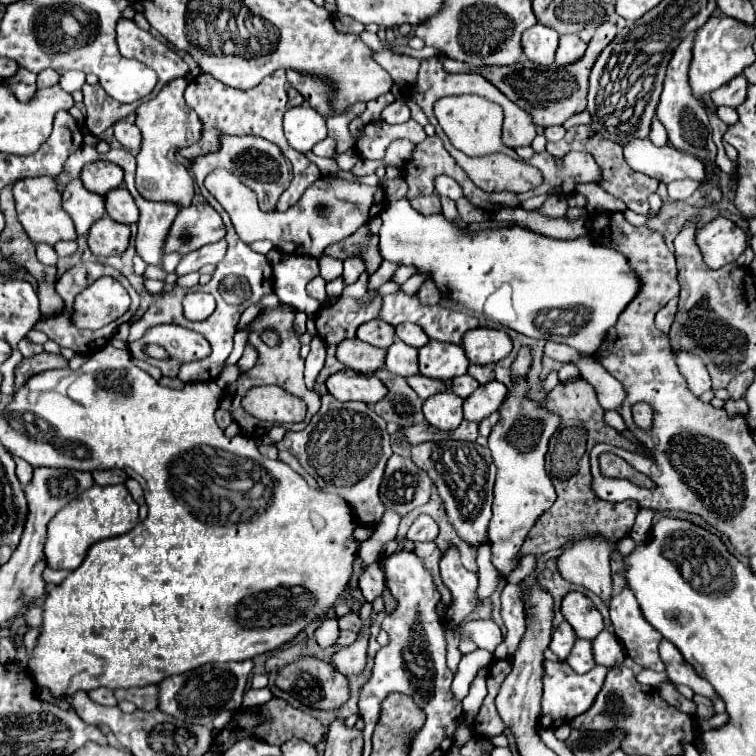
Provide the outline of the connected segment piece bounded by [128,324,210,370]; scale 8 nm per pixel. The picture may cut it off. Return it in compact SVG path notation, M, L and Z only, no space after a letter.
M158 324L158 326L148 328L140 340L134 340L128 344L130 354L148 364L156 364L156 360L142 354L142 346L148 342L154 342L154 344L160 344L166 348L166 352L172 358L170 366L174 370L178 370L178 366L182 362L206 358L208 350L210 350L210 346L208 346L206 338L202 338L202 334L198 334L190 328L184 328L184 326L176 326L176 324Z

